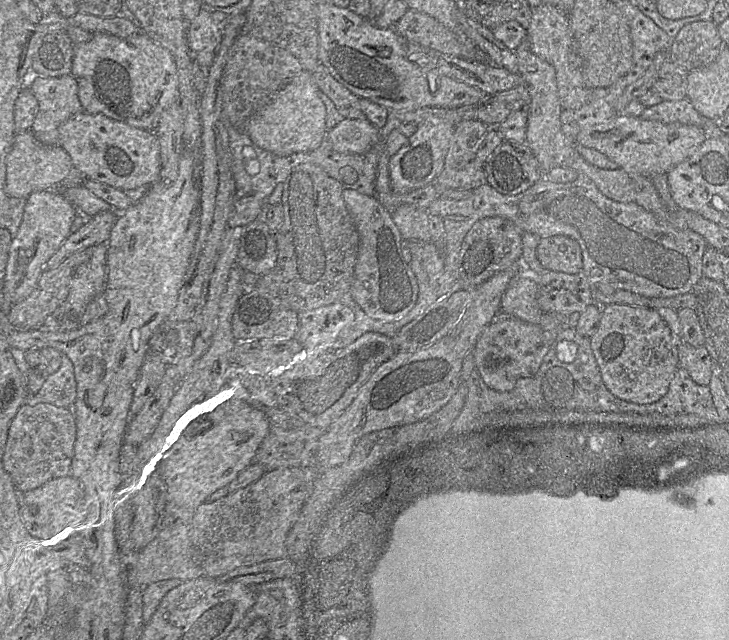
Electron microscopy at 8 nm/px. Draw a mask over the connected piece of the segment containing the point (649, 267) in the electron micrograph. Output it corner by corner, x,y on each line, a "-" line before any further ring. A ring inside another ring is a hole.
579,173
576,180
573,182
568,183
554,183
549,181
547,178
540,179
533,187
531,187
528,191
517,195
517,196
509,196
504,195
495,190
493,187
491,187
488,184
484,184
476,189
473,190
473,194
464,200
452,200
445,197
439,197
434,202
430,204
428,207
428,210
431,215
433,216
439,216
443,218
444,220
444,226
445,226
445,234
446,234
446,248
448,251
452,251
455,253
459,253
459,250
461,248
462,242
469,232
469,230
473,227
473,225
478,222
481,219
484,218
490,218
490,217
502,217
505,219
508,219
512,221
522,233
533,233
538,235
541,238
555,236
555,235
564,235
568,236
574,240
576,240
581,248
582,251
582,260
583,260
583,266
582,271
589,277
589,271
597,267
602,271
602,276
600,278
600,284
593,284
590,281
590,292
592,288
596,288
600,290
603,293
612,293
614,290
617,289
623,289
627,290
645,297
649,298
666,298
671,297
679,294
685,294
688,292
692,292
695,284
698,282
698,280
702,277
702,258
703,255
708,247
707,241
703,236
698,234
697,232
686,228
686,229
680,229
677,227
674,227
671,223
669,223
665,219
657,218
653,213
645,210
641,206
639,206
635,201
629,202
629,203
622,203
617,202
614,200
611,200
610,198
607,198
604,196
601,191
597,188
595,183
585,174

